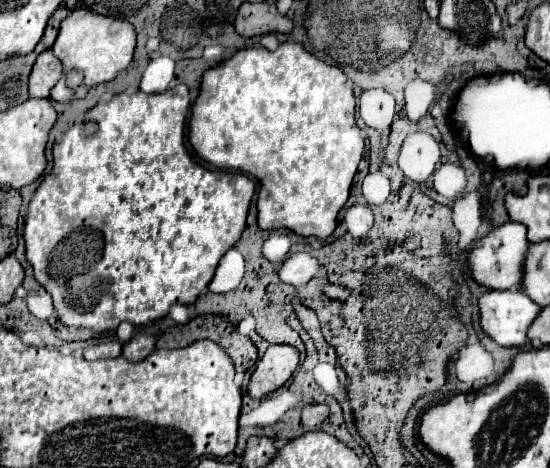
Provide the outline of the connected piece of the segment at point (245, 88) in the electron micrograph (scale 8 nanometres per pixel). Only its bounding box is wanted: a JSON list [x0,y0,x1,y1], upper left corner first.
[188,42,366,238]

